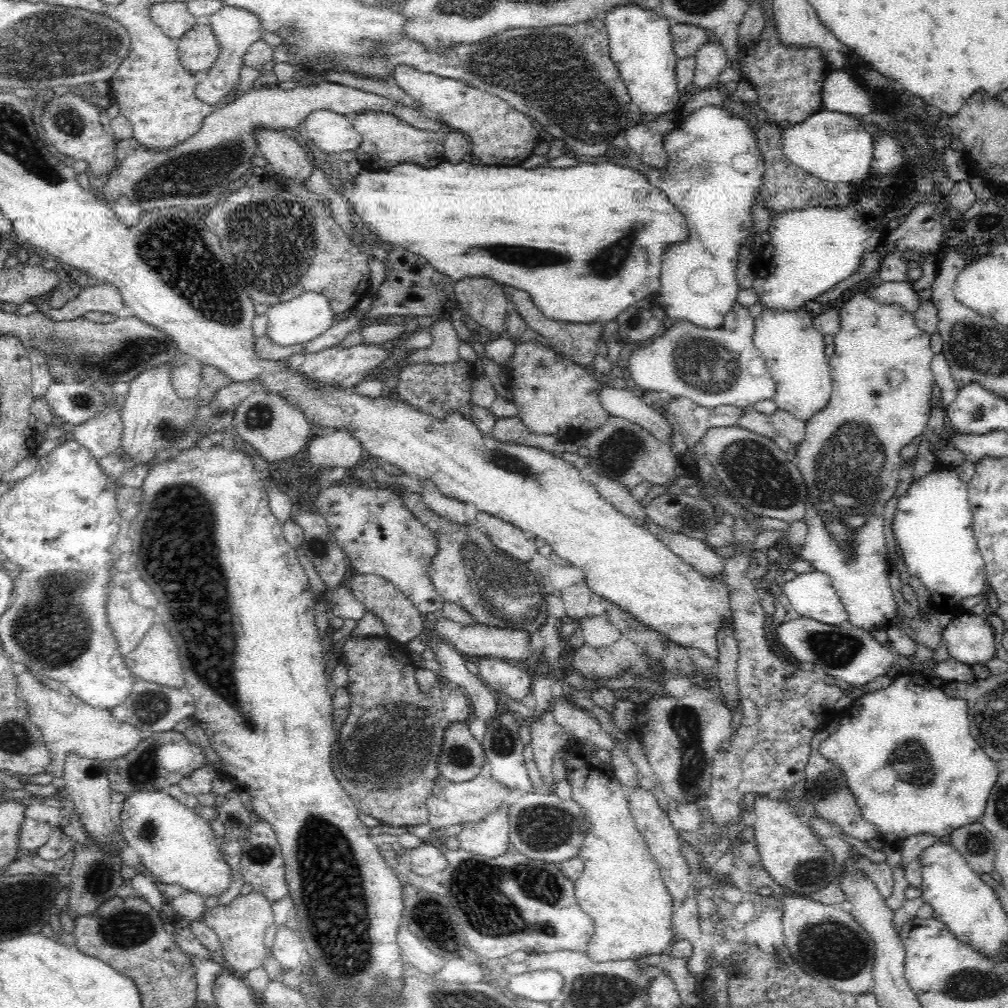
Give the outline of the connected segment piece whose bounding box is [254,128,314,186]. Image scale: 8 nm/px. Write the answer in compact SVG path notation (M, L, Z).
M256 128L254 137L268 166L273 167L280 178L306 186L306 180L310 178L314 167L308 161L305 145L280 130Z

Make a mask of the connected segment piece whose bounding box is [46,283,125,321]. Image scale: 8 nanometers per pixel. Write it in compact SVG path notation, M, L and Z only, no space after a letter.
M104 283L80 291L74 300L68 300L59 310L50 309L47 316L54 321L72 320L96 312L116 314L124 308L122 295L114 286Z

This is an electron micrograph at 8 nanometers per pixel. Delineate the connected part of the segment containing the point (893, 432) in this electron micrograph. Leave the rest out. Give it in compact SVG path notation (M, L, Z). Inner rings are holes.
M856 294L849 302L842 306L839 312L840 317L840 332L834 336L834 344L836 344L836 352L834 358L830 358L830 372L832 372L832 398L820 413L814 414L813 418L805 421L805 436L802 442L799 442L796 451L796 467L802 475L802 479L806 483L807 500L805 501L806 514L803 518L808 527L808 533L805 536L805 544L799 547L802 559L810 563L814 570L827 574L832 579L832 586L841 598L845 610L849 614L848 621L854 628L861 628L868 634L872 634L878 628L886 628L892 623L896 616L896 602L894 601L894 592L892 586L888 582L888 572L890 569L890 559L888 551L886 551L886 542L884 542L884 532L882 532L882 510L886 506L886 502L894 496L896 486L898 486L898 472L904 465L904 460L900 456L900 450L904 446L908 446L916 440L918 435L923 433L923 430L928 424L930 411L933 410L933 405L930 406L930 398L932 398L932 388L934 388L934 378L931 371L931 362L933 356L930 347L931 335L924 330L921 330L914 322L912 313L905 311L898 304L881 304L869 294ZM890 370L898 370L906 376L906 380L900 386L892 386L888 380L888 372Z

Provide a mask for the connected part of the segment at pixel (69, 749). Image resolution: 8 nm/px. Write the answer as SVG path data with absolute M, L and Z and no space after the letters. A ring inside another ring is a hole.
M28 670L16 672L18 681L18 699L24 699L30 707L30 721L42 731L45 744L50 750L52 763L44 774L52 775L55 783L60 783L64 776L64 764L68 754L78 754L83 758L110 762L123 758L138 747L145 733L126 722L117 722L110 710L90 706L71 694L67 686L43 686Z

